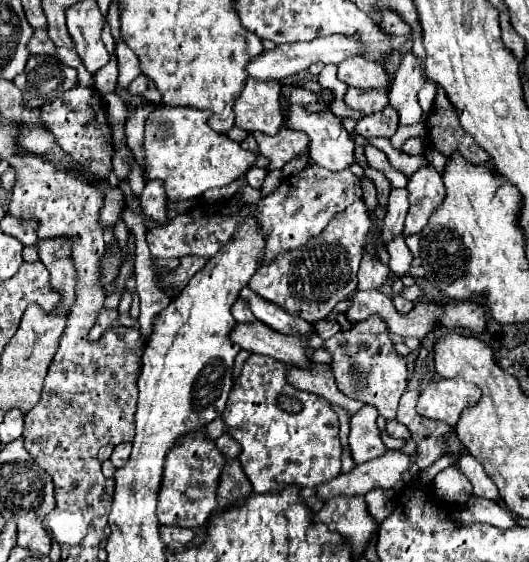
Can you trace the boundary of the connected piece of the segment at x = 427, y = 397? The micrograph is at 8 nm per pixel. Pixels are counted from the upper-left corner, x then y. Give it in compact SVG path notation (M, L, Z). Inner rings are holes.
M463 378L437 380L421 392L417 412L425 418L441 420L449 426L455 426L461 412L475 406L481 396L483 394L479 392L479 386L465 382Z

